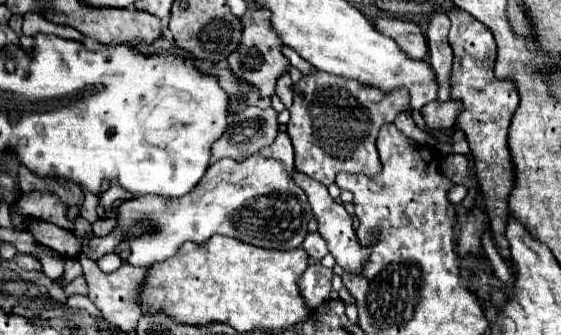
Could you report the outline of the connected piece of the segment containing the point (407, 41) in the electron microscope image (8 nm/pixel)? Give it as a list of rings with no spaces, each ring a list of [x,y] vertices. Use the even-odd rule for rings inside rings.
[[[375,17],[375,29],[379,33],[391,37],[411,59],[423,59],[427,54],[427,41],[421,29],[414,22],[391,19],[391,17]]]

